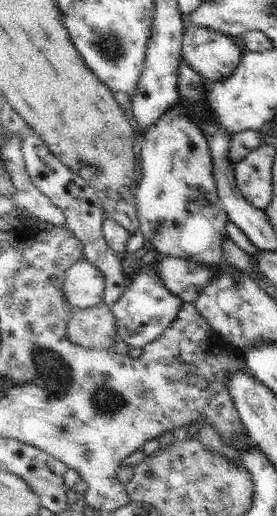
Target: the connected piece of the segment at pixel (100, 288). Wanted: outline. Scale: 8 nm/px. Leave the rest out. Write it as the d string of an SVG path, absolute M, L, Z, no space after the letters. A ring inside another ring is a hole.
M88 259L81 260L68 272L64 292L77 310L100 306L107 293L106 274Z

